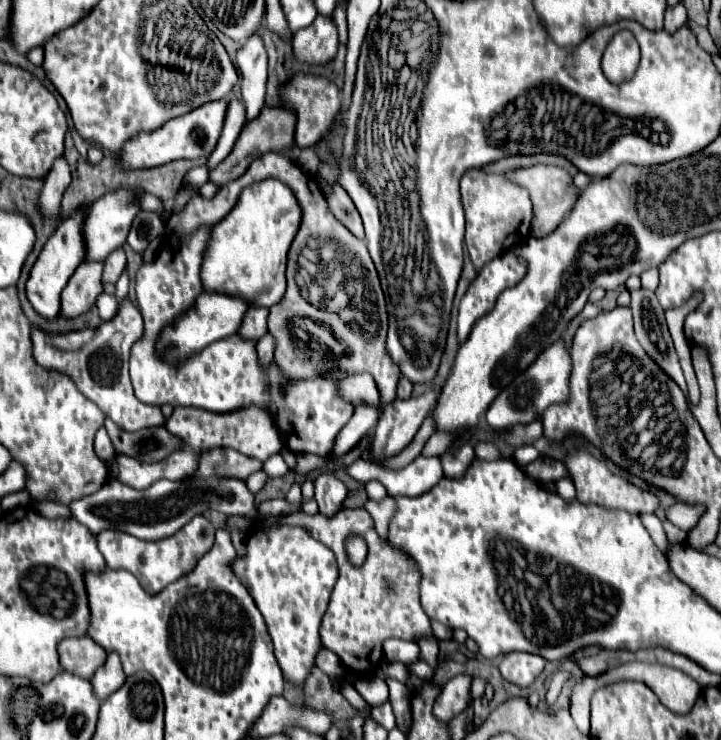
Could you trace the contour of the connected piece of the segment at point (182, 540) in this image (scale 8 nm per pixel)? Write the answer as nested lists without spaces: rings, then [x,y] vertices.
[[[195,517],[189,521],[189,525],[179,529],[173,537],[167,537],[161,541],[141,541],[121,531],[101,531],[97,535],[97,541],[99,541],[99,551],[103,553],[107,567],[127,569],[141,581],[147,593],[159,593],[169,583],[177,581],[179,577],[195,569],[197,561],[211,549],[215,541],[215,529],[205,517]]]

